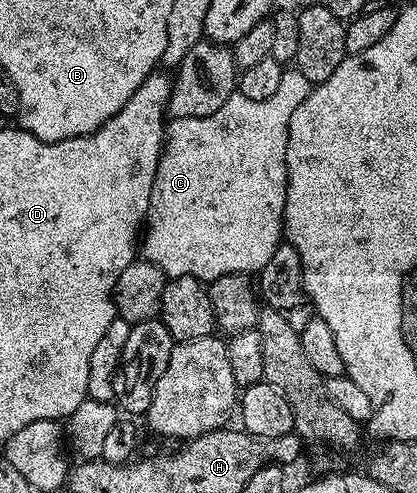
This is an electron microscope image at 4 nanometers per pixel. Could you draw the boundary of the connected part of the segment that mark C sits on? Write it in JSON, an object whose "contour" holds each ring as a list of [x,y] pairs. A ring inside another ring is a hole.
{"contour":[[[294,67],[284,68],[281,83],[269,99],[245,99],[238,91],[213,115],[166,122],[163,154],[157,163],[149,211],[141,234],[142,260],[161,267],[168,278],[195,277],[204,283],[221,275],[258,275],[284,240],[283,216],[287,198],[289,119],[305,103],[312,84]]]}

